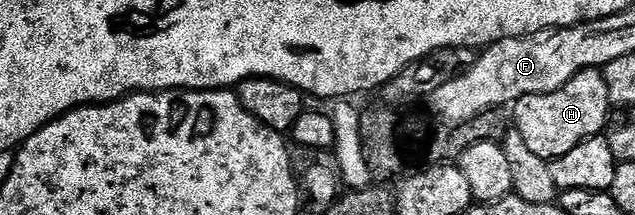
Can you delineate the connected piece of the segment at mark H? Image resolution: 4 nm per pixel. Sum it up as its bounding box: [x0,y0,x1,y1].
[513,69,612,163]

